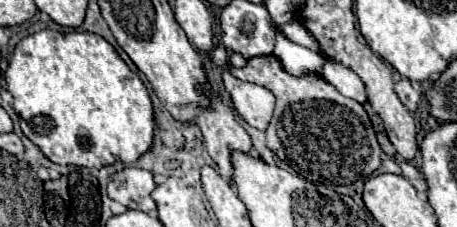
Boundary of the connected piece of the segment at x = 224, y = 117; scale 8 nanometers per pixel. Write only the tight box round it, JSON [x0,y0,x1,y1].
[196,92,252,184]

